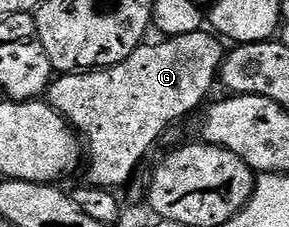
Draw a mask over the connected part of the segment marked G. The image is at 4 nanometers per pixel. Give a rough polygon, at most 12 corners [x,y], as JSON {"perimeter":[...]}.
{"perimeter":[[200,30],[60,75],[51,107],[119,190],[202,109],[225,55]]}

